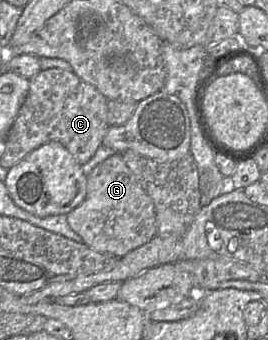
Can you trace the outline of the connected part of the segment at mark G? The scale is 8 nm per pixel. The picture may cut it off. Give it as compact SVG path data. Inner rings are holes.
M121 153L108 157L87 176L85 199L67 214L67 220L85 245L119 258L157 235L154 202L126 165Z

